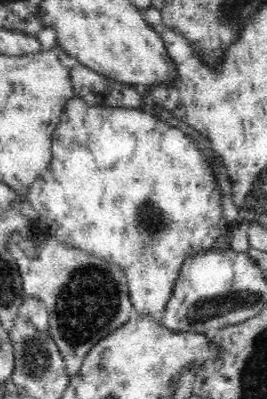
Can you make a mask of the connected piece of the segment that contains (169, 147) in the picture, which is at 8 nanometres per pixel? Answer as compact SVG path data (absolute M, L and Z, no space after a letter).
M74 96L67 102L63 109L63 114L59 118L59 124L53 132L52 159L49 166L35 179L31 185L27 196L31 207L35 211L41 212L36 220L30 220L31 236L37 248L43 248L47 239L53 237L59 241L67 242L69 247L82 250L85 254L90 254L101 260L107 260L123 269L129 289L129 298L133 303L133 308L139 316L150 316L157 322L162 322L167 302L171 298L175 282L179 279L182 265L189 256L195 256L203 250L209 250L215 246L217 238L223 234L230 233L229 222L224 218L222 208L221 193L217 190L218 185L213 173L212 166L205 158L202 150L197 148L193 139L185 132L170 126L166 121L160 120L153 113L140 109L89 106L81 97Z

